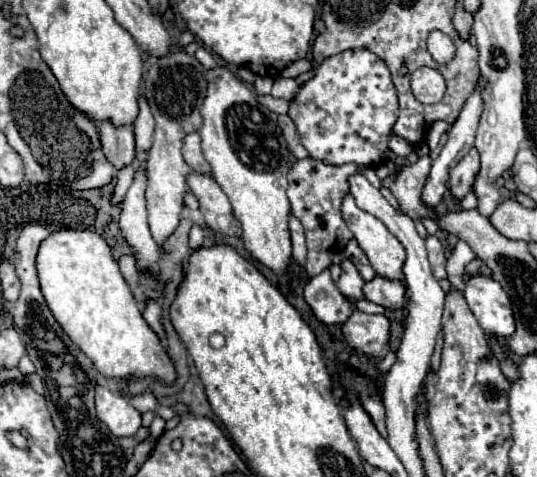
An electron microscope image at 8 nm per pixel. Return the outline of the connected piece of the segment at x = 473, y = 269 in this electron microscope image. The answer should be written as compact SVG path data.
M476 258L476 260L472 260L468 266L466 266L466 272L468 274L482 274L482 276L492 276L492 272L490 272L490 268L480 260L480 258Z

